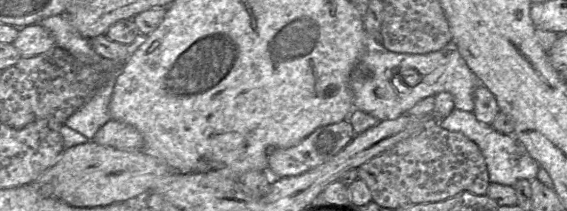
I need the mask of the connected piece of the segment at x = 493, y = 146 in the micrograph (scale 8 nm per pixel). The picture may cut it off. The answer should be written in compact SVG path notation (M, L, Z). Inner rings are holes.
M454 108L446 118L439 121L439 125L446 130L460 132L477 144L484 156L490 183L513 187L520 179L532 180L537 177L540 165L528 154L514 134L501 133L491 125L478 121L472 111Z

